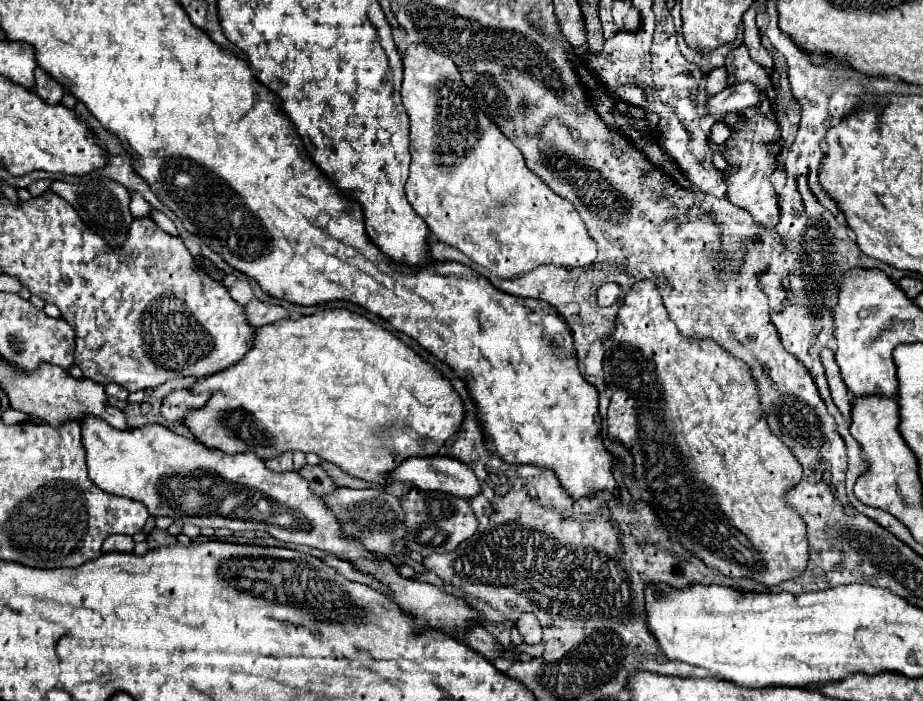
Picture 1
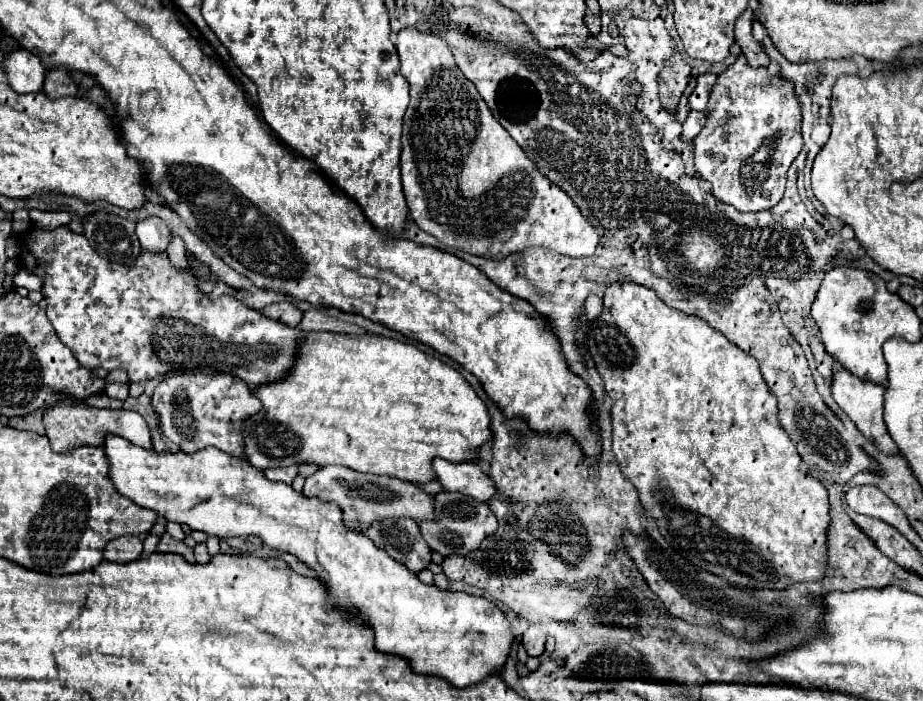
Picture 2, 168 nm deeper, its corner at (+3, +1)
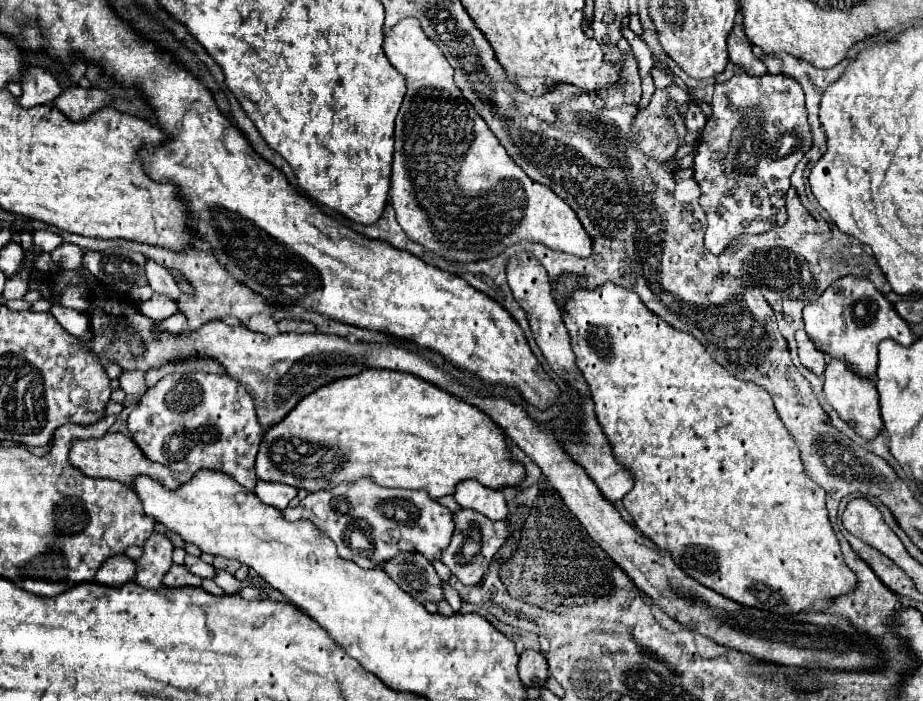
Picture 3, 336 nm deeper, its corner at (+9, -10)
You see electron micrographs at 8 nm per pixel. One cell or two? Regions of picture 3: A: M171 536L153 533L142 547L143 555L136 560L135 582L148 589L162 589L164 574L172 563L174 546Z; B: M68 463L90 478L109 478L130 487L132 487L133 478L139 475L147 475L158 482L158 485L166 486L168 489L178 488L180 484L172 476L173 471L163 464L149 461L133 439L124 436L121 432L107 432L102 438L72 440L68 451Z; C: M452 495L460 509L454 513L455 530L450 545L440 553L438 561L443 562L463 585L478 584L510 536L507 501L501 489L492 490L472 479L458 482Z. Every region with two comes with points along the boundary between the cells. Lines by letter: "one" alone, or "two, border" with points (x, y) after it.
A: one
B: one
C: two, border (460, 508), (476, 509), (492, 520), (507, 518)

